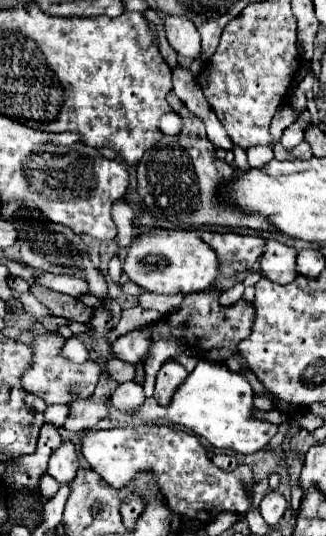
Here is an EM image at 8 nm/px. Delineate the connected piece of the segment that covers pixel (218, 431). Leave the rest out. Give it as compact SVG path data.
M207 359L197 363L195 371L187 375L167 405L159 405L155 399L147 399L137 411L137 419L145 423L165 419L169 423L183 425L195 435L205 437L211 447L235 453L255 453L263 449L277 433L277 425L253 417L253 389L247 379L229 371L225 365Z

